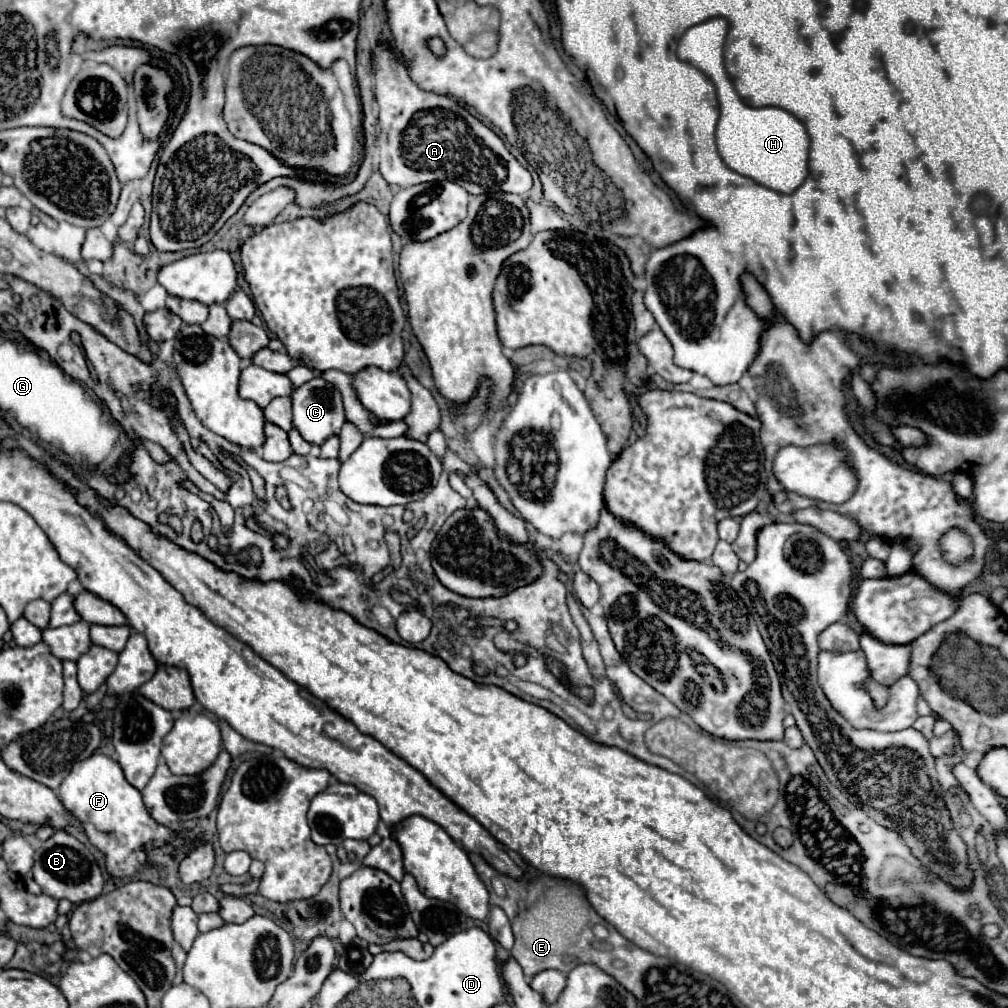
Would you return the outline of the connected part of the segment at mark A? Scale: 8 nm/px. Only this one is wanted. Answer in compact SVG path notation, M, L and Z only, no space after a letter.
M379 47L375 55L375 93L381 127L381 139L377 143L379 153L383 155L379 171L389 185L411 187L425 181L451 179L463 185L471 195L481 195L483 191L531 193L533 175L509 153L499 135L455 99L419 89L409 77L409 71L389 49Z

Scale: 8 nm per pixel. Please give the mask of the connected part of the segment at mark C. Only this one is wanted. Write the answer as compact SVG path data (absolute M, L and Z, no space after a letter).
M315 377L297 387L291 393L291 399L293 399L293 427L301 433L305 441L309 441L311 445L323 445L329 437L339 435L345 423L345 411L341 393L331 383L327 383L323 377Z

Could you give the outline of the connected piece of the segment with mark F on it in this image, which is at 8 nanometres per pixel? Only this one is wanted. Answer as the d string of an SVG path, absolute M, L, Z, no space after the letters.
M95 753L89 759L85 759L83 763L75 763L75 767L69 771L69 775L63 779L61 787L59 787L59 799L65 805L67 811L71 811L83 827L83 833L89 837L89 841L105 853L107 859L107 871L115 877L129 877L133 875L137 869L145 867L145 853L141 851L143 843L155 843L155 845L163 845L167 841L171 841L171 831L165 829L163 825L157 825L149 811L143 807L141 801L141 793L131 787L123 775L123 769L119 767L117 761L113 761L111 757L103 755L103 753Z

